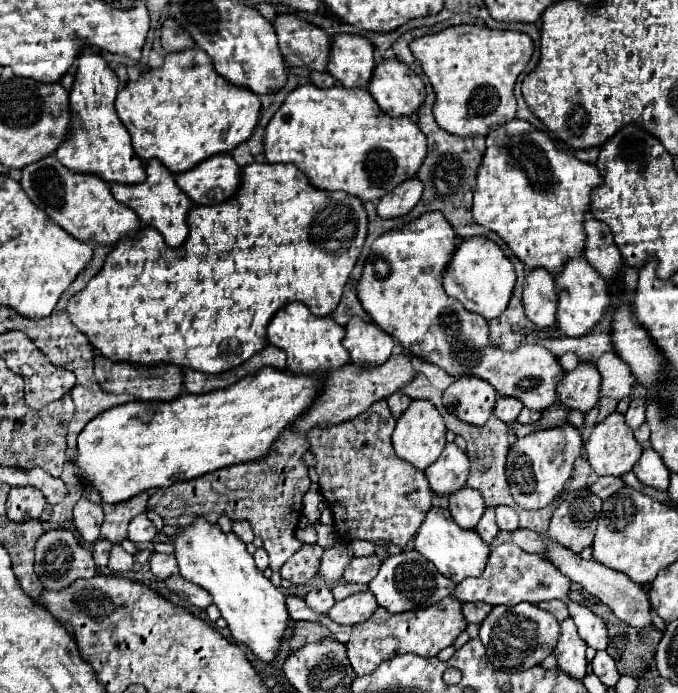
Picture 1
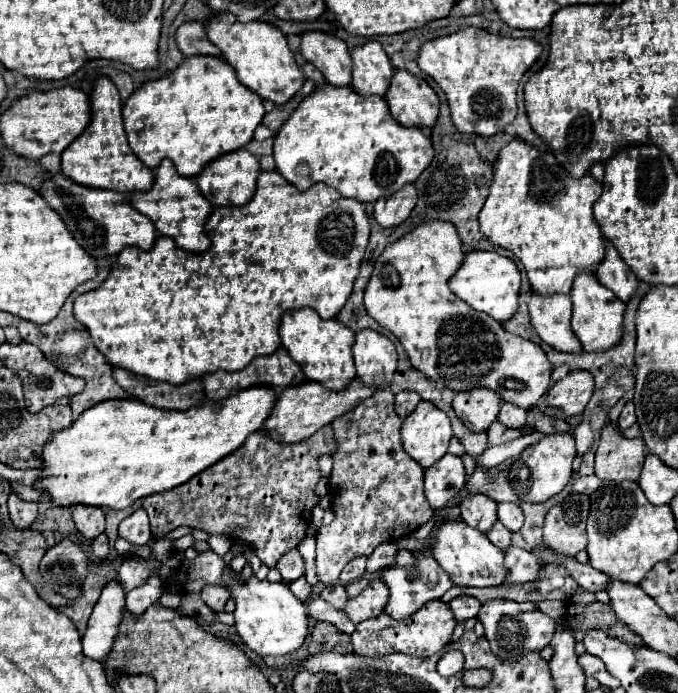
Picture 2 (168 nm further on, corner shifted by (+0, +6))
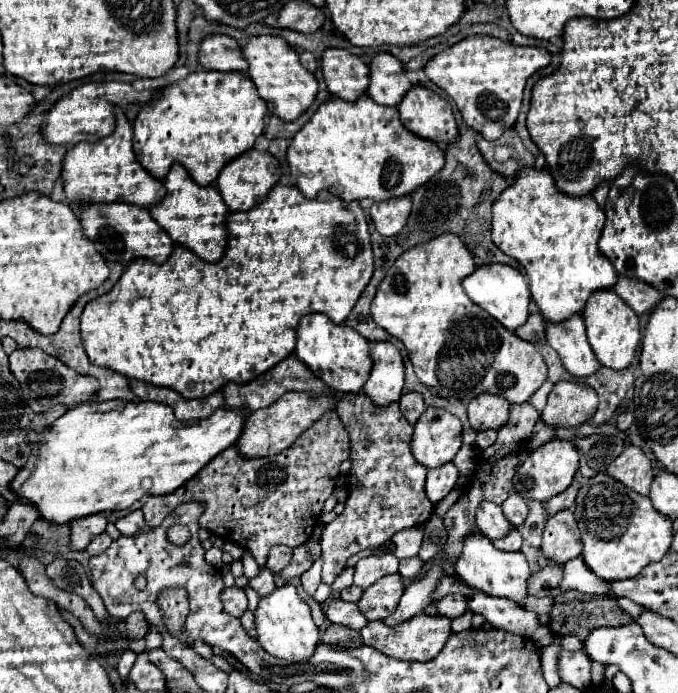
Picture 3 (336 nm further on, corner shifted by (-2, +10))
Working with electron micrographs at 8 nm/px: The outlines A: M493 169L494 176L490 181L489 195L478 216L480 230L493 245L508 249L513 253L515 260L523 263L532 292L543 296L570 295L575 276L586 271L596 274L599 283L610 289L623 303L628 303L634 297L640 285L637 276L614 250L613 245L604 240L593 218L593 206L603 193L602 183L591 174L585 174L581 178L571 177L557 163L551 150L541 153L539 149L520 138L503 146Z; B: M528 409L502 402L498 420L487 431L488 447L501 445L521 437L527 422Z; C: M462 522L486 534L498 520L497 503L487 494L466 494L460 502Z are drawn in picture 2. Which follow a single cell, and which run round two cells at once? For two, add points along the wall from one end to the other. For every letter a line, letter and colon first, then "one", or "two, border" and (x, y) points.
A: two, border (606, 242), (604, 257), (596, 268), (596, 273)
B: two, border (498, 421), (509, 428), (520, 428), (523, 430)
C: one

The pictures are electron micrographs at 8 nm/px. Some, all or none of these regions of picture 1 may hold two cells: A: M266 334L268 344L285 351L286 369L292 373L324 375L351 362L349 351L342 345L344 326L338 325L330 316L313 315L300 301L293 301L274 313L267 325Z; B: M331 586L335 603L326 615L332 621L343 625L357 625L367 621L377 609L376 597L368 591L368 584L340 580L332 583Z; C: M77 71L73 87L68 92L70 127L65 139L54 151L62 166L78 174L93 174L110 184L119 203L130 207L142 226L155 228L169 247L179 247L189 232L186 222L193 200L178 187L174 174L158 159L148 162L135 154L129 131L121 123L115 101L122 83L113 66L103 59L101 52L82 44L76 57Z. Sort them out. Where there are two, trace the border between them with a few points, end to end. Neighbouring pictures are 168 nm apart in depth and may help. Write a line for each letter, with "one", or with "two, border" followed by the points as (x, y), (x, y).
A: one
B: two, border (367, 591), (354, 592), (335, 601)
C: two, border (146, 162), (145, 178), (142, 182), (128, 184), (123, 182), (109, 183)

